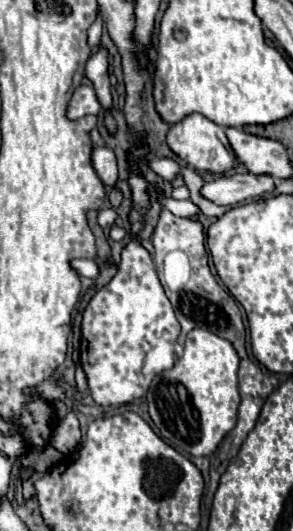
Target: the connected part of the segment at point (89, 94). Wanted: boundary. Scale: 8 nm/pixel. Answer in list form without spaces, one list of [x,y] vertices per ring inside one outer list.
[[[80,86],[76,88],[68,104],[68,118],[78,120],[82,116],[97,115],[100,112],[100,104],[96,98],[96,92],[92,86]]]

